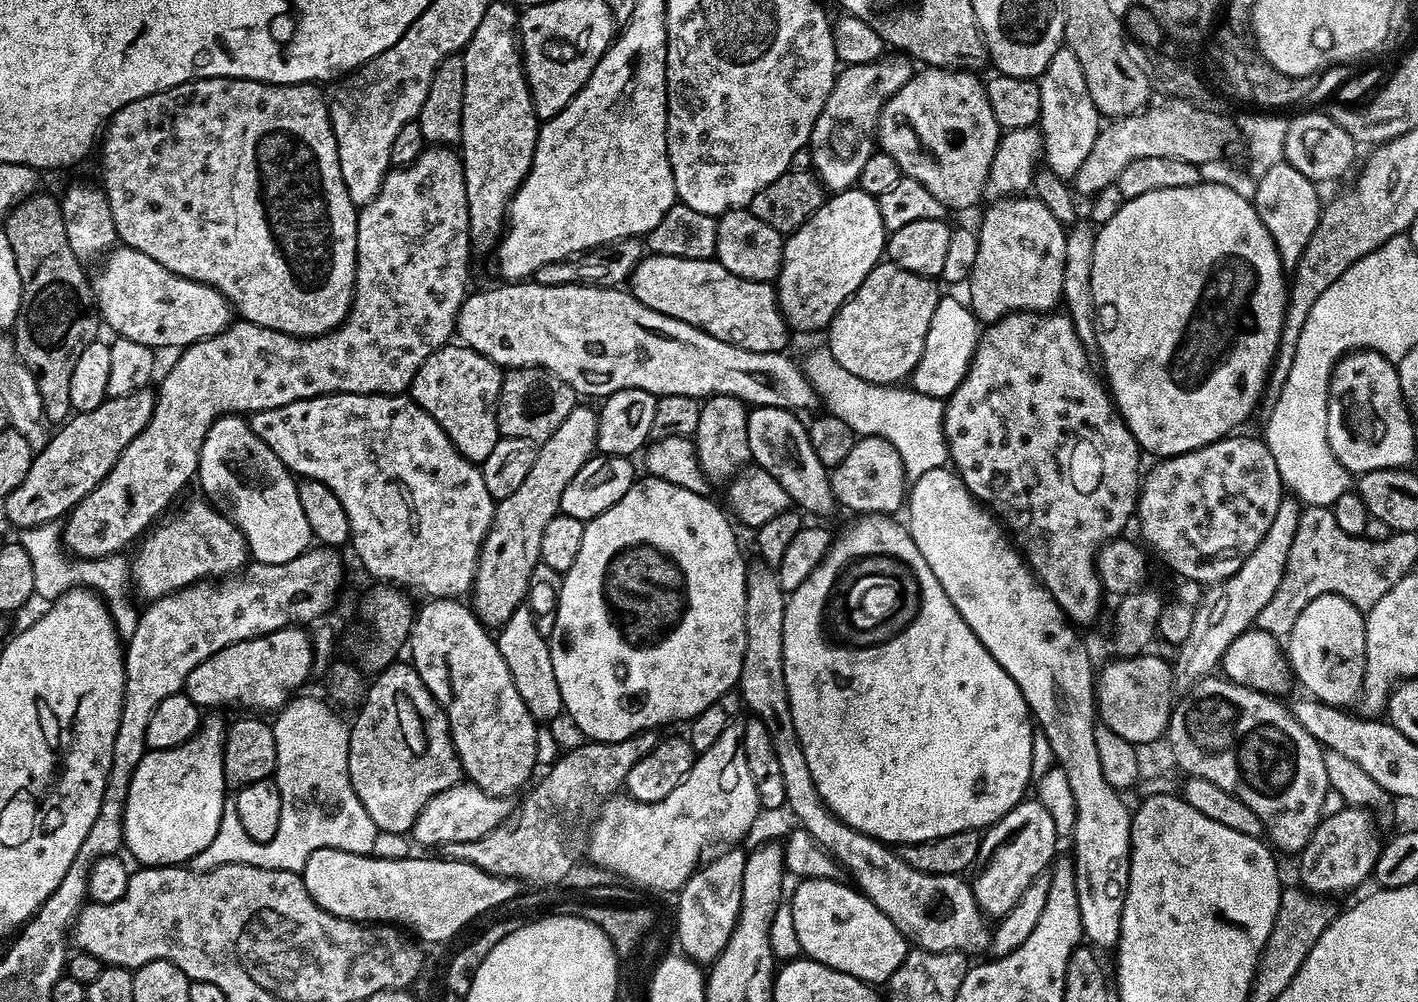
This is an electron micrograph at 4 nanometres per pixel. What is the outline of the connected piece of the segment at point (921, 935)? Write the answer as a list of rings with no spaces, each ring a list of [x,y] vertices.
[[[756,562],[746,572],[746,606],[744,607],[744,625],[746,626],[746,654],[742,658],[742,670],[738,691],[743,707],[748,708],[755,719],[770,730],[770,742],[774,742],[774,754],[778,754],[778,762],[782,766],[782,779],[786,789],[786,808],[796,815],[795,823],[808,831],[813,839],[826,849],[836,859],[837,864],[845,873],[848,872],[851,883],[864,893],[866,899],[874,902],[890,922],[894,922],[897,930],[903,934],[909,945],[921,948],[927,952],[984,952],[990,939],[990,920],[978,906],[972,893],[972,885],[960,876],[935,876],[922,870],[914,870],[889,845],[882,844],[873,836],[867,836],[843,824],[824,804],[818,794],[814,778],[810,778],[810,766],[806,766],[806,754],[800,745],[800,739],[794,726],[794,714],[790,710],[788,687],[784,677],[784,606],[786,593],[780,588],[780,577],[769,565]]]

